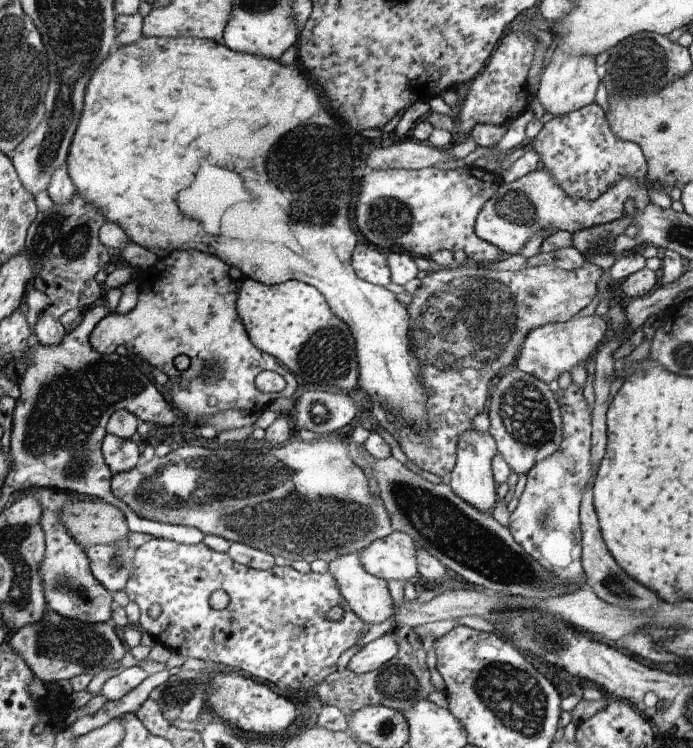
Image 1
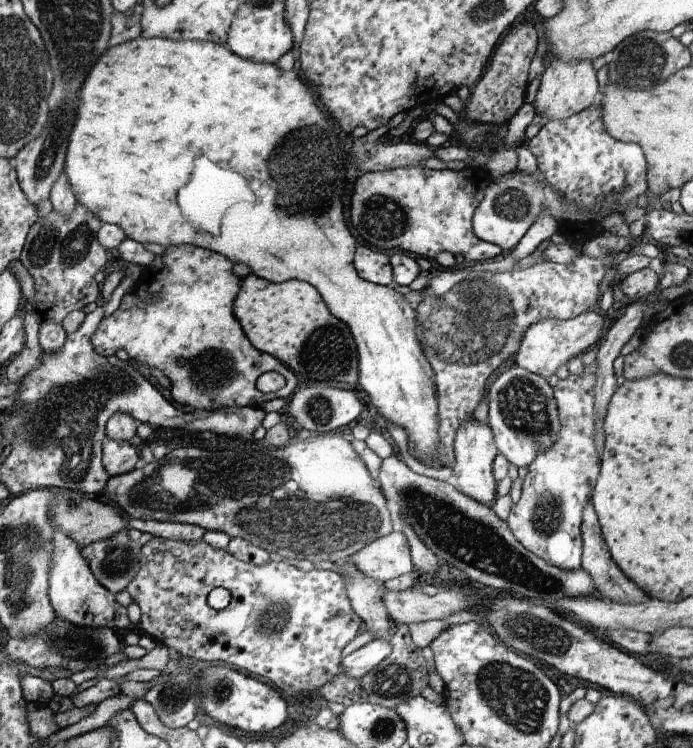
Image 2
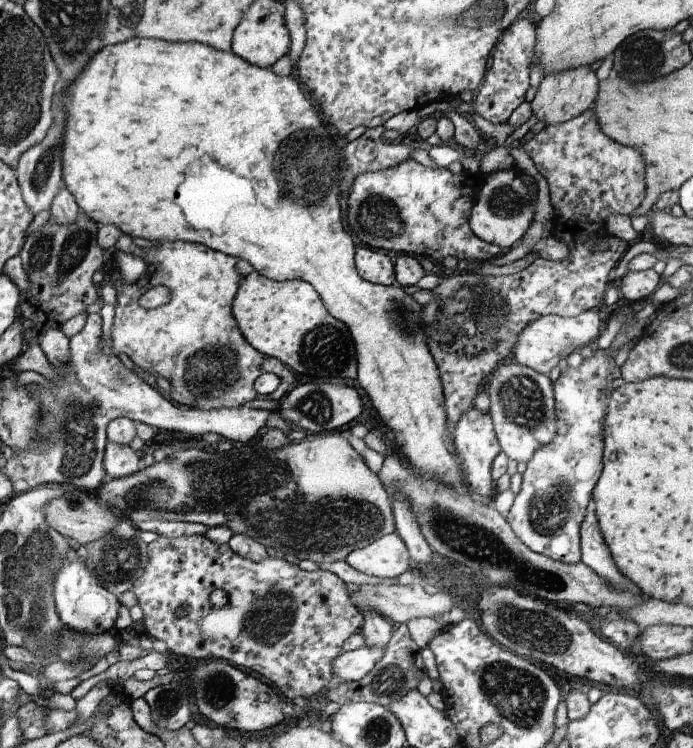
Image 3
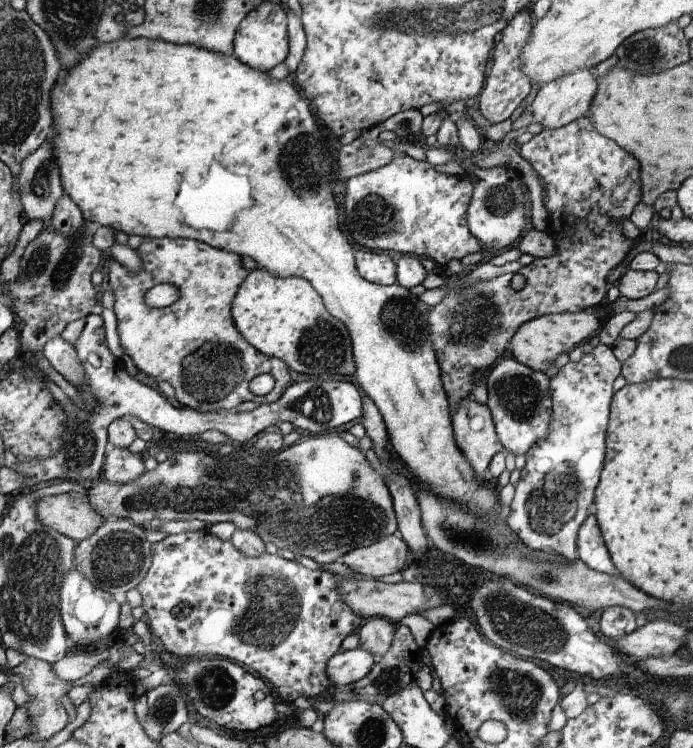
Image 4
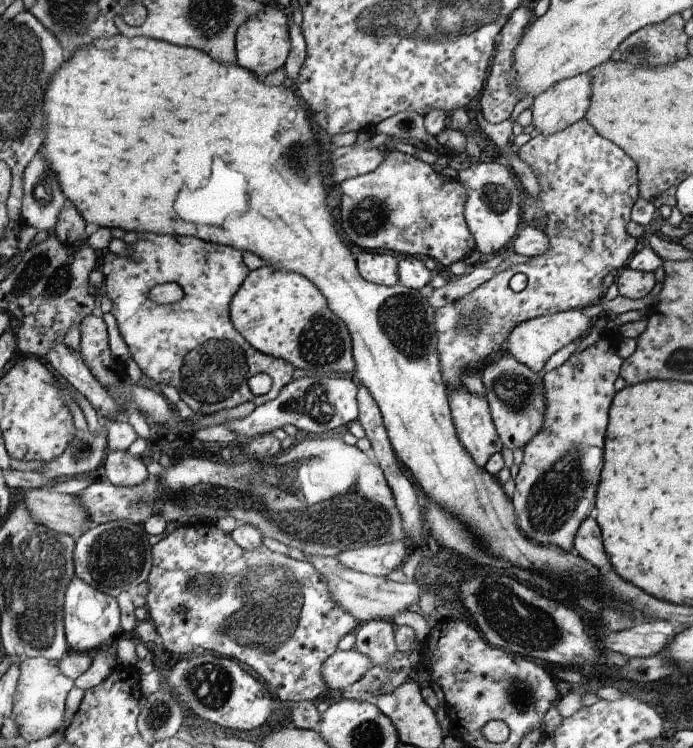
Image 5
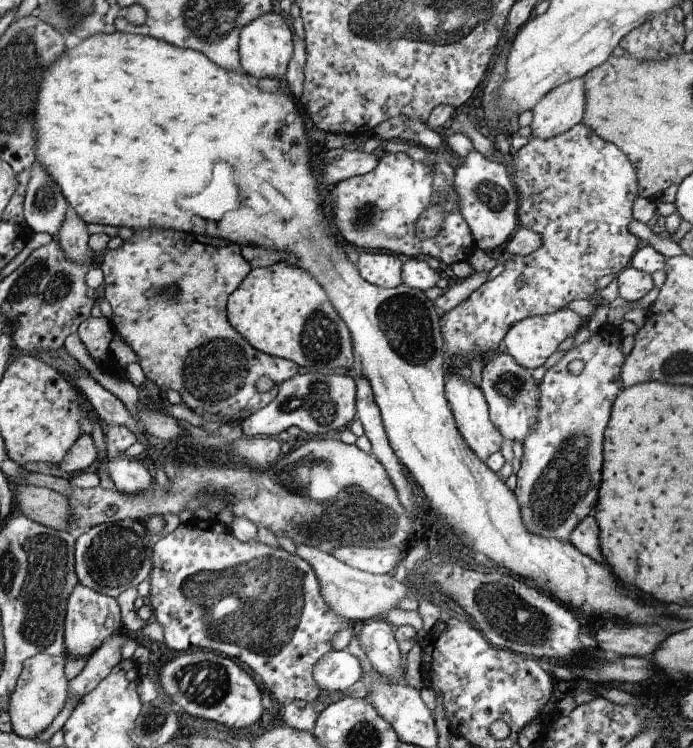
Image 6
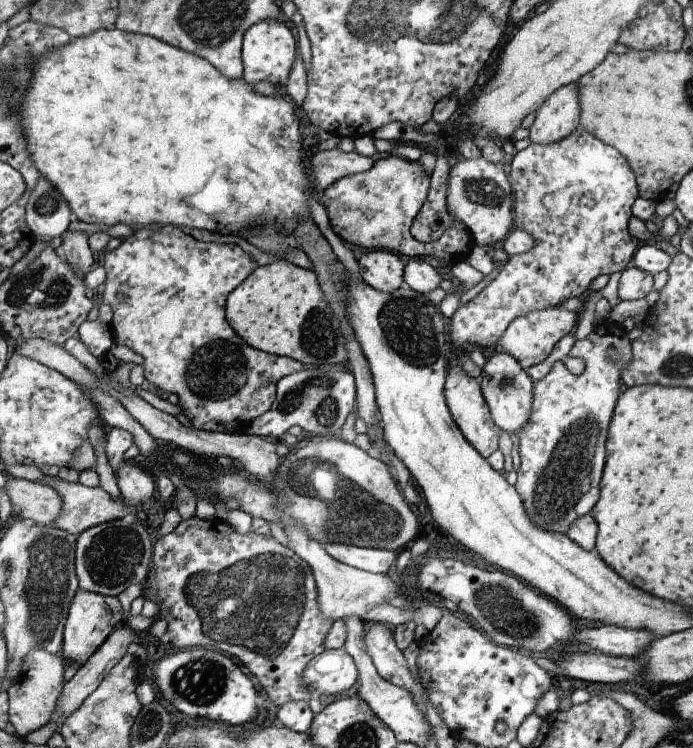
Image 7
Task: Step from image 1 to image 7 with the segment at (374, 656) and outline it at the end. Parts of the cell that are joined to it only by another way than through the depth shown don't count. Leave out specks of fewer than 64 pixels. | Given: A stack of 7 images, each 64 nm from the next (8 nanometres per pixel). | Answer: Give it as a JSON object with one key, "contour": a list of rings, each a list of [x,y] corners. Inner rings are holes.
{"contour":[[[343,648],[327,649],[311,660],[303,681],[315,697],[336,692],[345,694],[358,683],[358,665]]]}

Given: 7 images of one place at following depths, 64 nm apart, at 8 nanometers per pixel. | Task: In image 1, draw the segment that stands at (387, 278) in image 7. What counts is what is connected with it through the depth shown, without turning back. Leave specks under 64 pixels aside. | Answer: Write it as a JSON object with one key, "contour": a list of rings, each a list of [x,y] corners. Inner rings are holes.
{"contour":[[[362,242],[351,259],[352,268],[356,276],[374,285],[386,286],[390,282],[391,268],[386,264],[386,256],[378,252],[374,246]]]}

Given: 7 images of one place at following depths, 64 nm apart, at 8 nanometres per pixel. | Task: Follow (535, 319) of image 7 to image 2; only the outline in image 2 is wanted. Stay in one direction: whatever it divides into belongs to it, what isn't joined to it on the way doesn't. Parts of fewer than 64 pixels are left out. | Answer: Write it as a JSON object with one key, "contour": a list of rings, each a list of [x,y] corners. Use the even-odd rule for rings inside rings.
{"contour":[[[596,310],[582,312],[578,316],[566,320],[552,317],[542,319],[528,327],[523,336],[523,342],[520,343],[520,350],[516,353],[514,364],[549,378],[560,368],[560,365],[566,364],[576,354],[584,353],[596,346],[607,330],[604,318]]]}

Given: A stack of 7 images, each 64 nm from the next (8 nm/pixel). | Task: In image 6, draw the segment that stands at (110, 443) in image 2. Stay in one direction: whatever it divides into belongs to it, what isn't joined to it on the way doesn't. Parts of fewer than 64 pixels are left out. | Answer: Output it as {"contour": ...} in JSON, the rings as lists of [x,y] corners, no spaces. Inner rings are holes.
{"contour":[[[120,455],[109,462],[108,468],[115,488],[127,495],[141,493],[155,484],[150,472],[134,458]]]}

